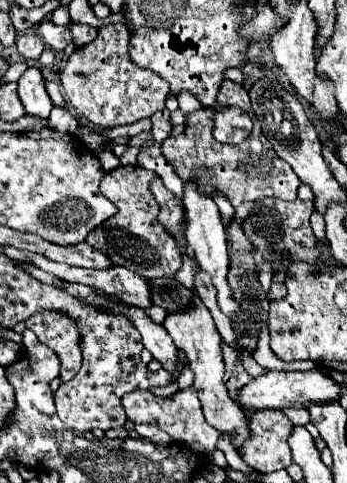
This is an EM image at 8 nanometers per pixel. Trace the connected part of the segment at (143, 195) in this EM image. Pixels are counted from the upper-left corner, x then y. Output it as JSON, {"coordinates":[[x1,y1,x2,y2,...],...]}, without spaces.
{"coordinates":[[120,165,112,173,106,173,104,181,100,183,100,191,116,207,122,207,122,209,116,213,116,217,104,221,104,225,94,229,86,237,88,245,92,245,94,249,112,257,112,261,116,261,118,265,122,265,146,279,172,277,182,265,182,257,180,257,180,249,178,249,176,241,172,241,172,237,168,237,168,233,164,233,164,229,160,229,160,223,156,219,158,205,156,205,152,193,148,191,152,177,154,177,154,171,146,171,138,165,134,165,134,167]]}

